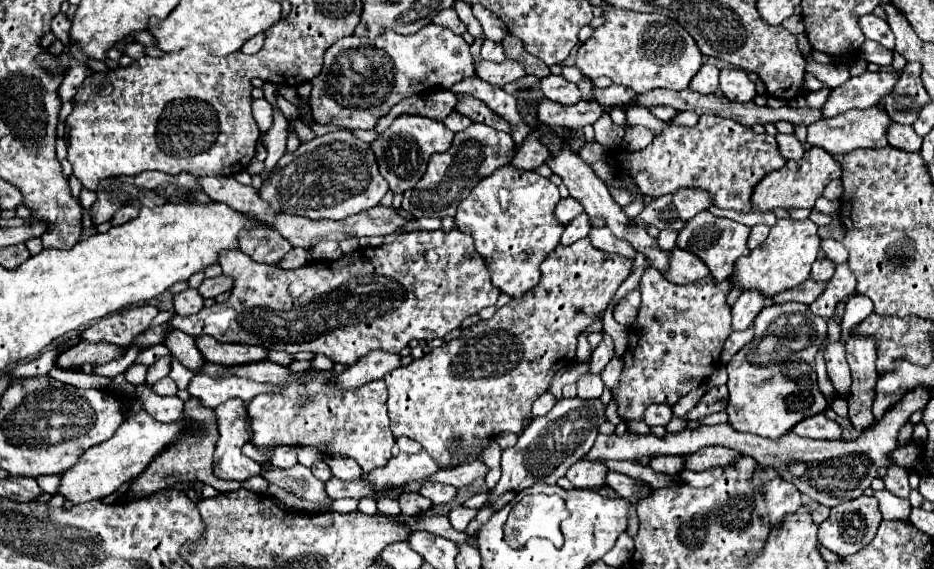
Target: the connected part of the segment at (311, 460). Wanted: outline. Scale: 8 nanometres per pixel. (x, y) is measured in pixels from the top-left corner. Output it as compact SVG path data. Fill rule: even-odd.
M313 446L298 447L298 460L300 464L306 467L312 467L312 465L320 459L322 459L322 454L320 454L320 452L318 453L318 450L316 450L315 454Z

